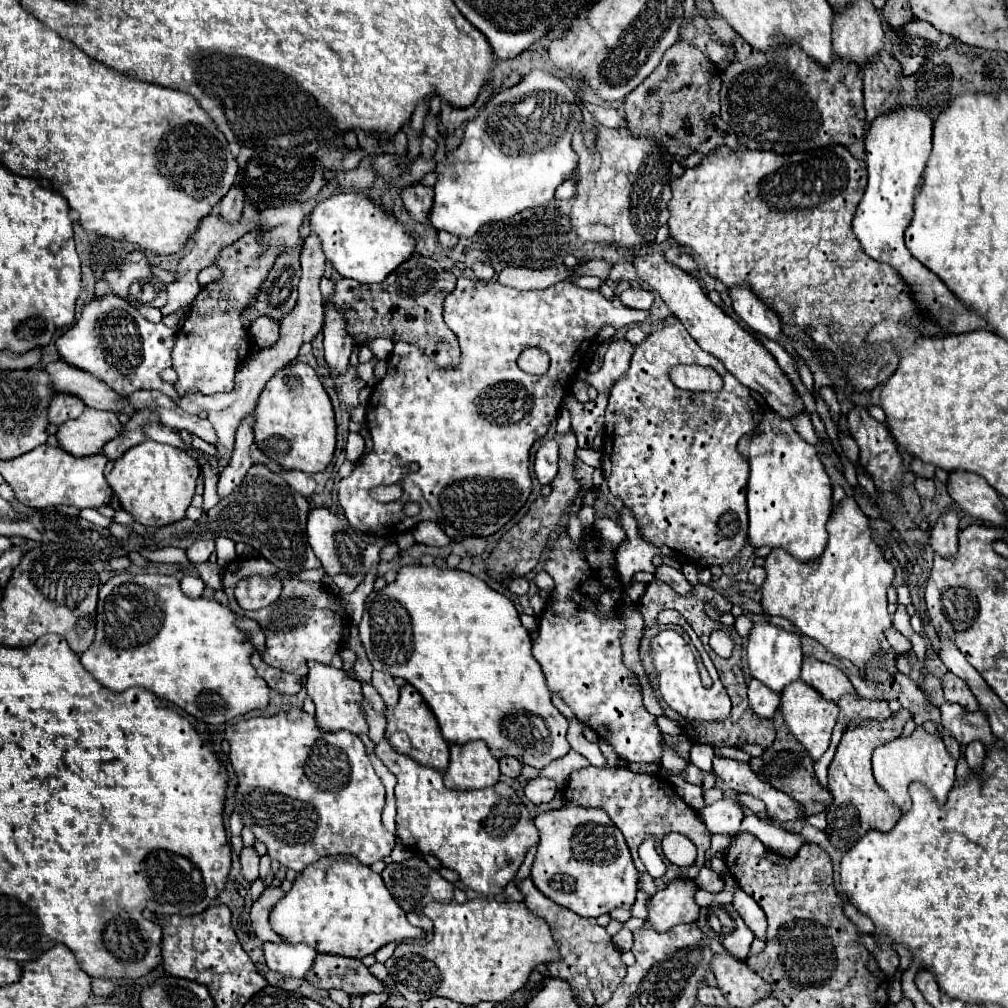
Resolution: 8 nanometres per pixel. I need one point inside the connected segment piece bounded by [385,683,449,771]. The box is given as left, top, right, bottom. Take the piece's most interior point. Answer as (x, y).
(413, 730)

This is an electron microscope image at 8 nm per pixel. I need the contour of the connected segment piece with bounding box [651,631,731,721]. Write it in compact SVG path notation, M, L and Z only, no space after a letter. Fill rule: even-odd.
M661 631L651 645L651 655L655 661L655 669L659 673L659 689L661 695L665 699L665 703L677 711L679 715L683 715L685 719L701 719L701 721L721 721L729 715L731 711L731 699L725 691L725 687L719 681L717 669L711 667L707 669L711 679L713 679L713 687L705 689L701 685L699 679L699 671L697 671L697 663L695 657L689 649L689 645L685 643L685 639L681 635L677 635L675 631Z

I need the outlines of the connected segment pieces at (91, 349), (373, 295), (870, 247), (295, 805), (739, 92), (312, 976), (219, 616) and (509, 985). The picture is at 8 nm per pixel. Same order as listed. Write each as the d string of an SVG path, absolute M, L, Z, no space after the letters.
M109 293L109 295L95 297L95 299L91 299L91 301L85 303L79 321L73 327L69 327L57 339L57 351L59 351L59 355L67 363L71 363L71 365L75 365L75 367L79 367L79 369L83 369L83 371L87 371L87 373L103 379L117 393L129 395L129 393L139 391L139 389L159 389L159 391L163 391L165 395L169 395L177 403L179 395L175 393L175 387L171 383L167 383L167 381L161 379L161 371L173 365L171 351L175 347L175 335L177 335L175 329L169 329L163 323L151 323L151 321L147 321L139 313L139 309L133 307L129 301L121 299L119 295Z
M413 253L399 269L395 269L383 283L357 283L353 279L341 279L335 283L335 295L329 297L345 317L347 331L357 345L387 337L391 341L407 341L425 349L427 357L441 367L459 363L459 343L455 334L443 323L441 307L445 297L455 289L457 277L439 267L437 261Z
M899 105L895 111L883 113L871 123L865 135L869 183L853 217L853 231L869 257L879 263L889 263L901 273L901 277L911 287L919 307L941 325L943 335L975 329L989 331L991 327L987 321L977 311L961 303L951 293L951 289L933 271L921 265L905 247L903 233L913 219L913 195L921 185L925 163L931 153L931 131L931 117L927 117L927 113L921 109L915 109L915 105Z
M293 707L291 711L277 713L275 717L253 717L229 725L225 739L231 745L229 759L239 779L235 811L243 817L245 827L249 827L255 837L267 845L273 861L301 873L307 865L331 855L353 855L367 867L389 857L397 841L381 823L385 787L373 771L357 735L349 731L323 733L317 729L313 715Z
M735 35L733 45L737 49L735 61L723 71L721 81L721 117L733 127L739 143L749 149L765 149L775 153L791 153L801 147L823 147L831 143L851 145L865 135L865 107L863 107L863 81L859 79L859 67L849 61L839 61L833 55L831 65L823 67L815 59L807 57L799 45L779 45L769 53L751 49L747 41Z
M317 955L305 979L319 989L341 989L349 995L385 991L385 985L379 983L359 959L339 955Z
M117 573L99 589L97 635L93 645L81 655L81 663L111 691L119 693L137 685L175 703L209 725L221 725L233 717L269 705L269 687L261 677L257 677L257 671L251 665L253 643L235 623L237 615L215 599L187 597L179 587L177 577L157 573Z
M471 899L465 903L457 901L431 901L423 909L423 913L435 923L435 937L431 943L425 945L409 945L401 943L395 953L385 961L389 971L387 983L395 985L397 991L411 1003L427 1001L431 997L447 997L451 1001L463 1005L477 1005L481 1001L505 1001L515 991L519 991L539 963L553 963L559 961L559 949L551 937L549 925L535 917L525 903L513 901L495 901L495 899Z

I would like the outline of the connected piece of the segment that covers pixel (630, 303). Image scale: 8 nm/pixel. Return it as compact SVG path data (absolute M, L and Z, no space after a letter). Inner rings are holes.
M631 287L631 289L627 289L625 293L621 293L621 301L623 301L627 307L631 307L631 309L641 309L641 311L651 309L653 299L655 299L653 293L647 291L647 289L635 289L635 287Z

